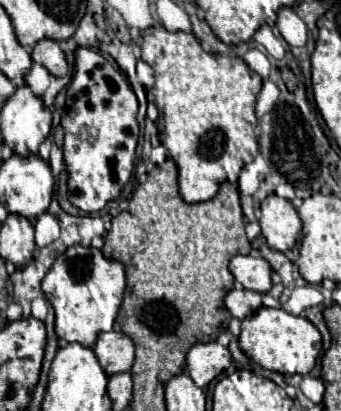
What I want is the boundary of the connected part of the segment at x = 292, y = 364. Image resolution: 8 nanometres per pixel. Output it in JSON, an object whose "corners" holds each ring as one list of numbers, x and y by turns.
{"corners":[[260,307,254,315,242,321,240,333,240,349,258,365,278,373,308,373,316,365,316,357,322,349,320,331,306,319,290,315,288,311]]}

